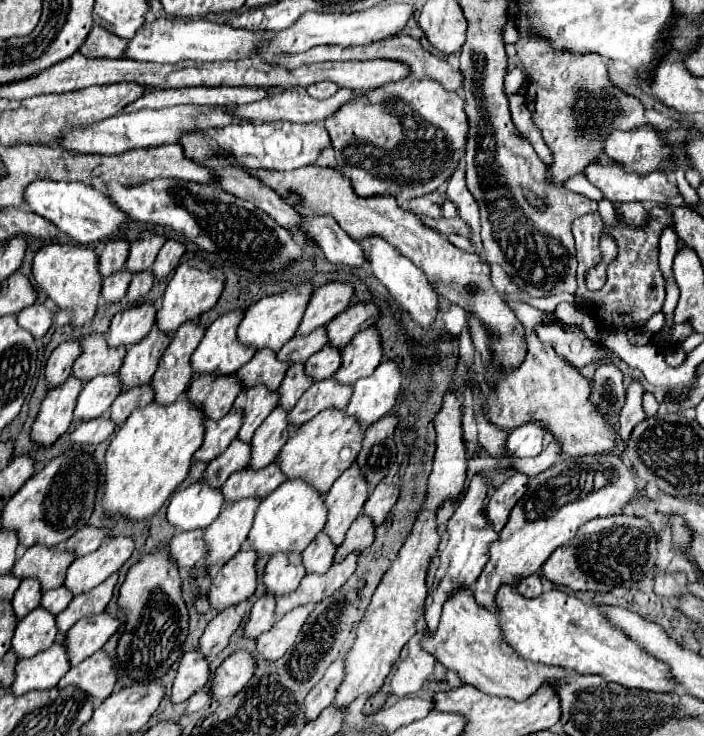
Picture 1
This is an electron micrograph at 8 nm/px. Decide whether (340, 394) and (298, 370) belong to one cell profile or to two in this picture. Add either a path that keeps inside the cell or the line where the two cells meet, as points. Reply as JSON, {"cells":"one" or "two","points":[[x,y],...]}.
{"cells":"two","points":[[289,411],[293,410],[293,407],[303,396],[303,393],[314,382]]}

